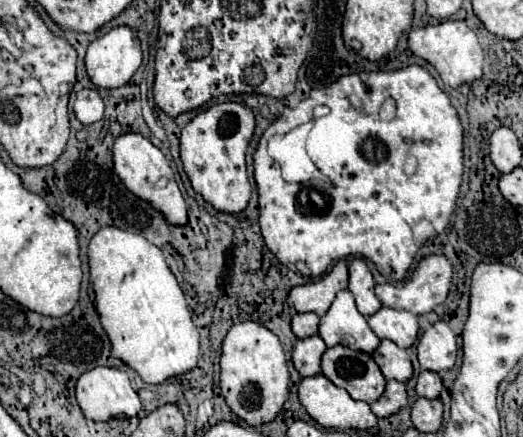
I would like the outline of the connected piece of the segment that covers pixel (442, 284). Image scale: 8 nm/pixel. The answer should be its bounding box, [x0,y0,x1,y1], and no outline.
[376,256,452,314]

